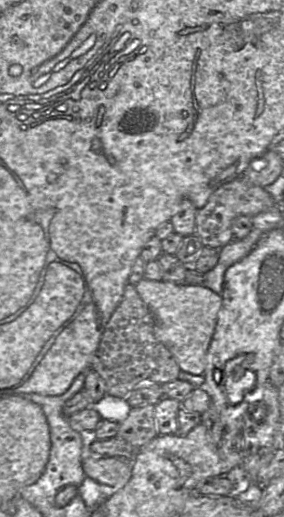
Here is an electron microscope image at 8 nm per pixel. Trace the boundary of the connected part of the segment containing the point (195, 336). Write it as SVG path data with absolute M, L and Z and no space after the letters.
M144 278L135 287L153 314L154 334L157 340L172 353L182 371L203 375L206 369L207 352L222 307L221 295L205 286Z

